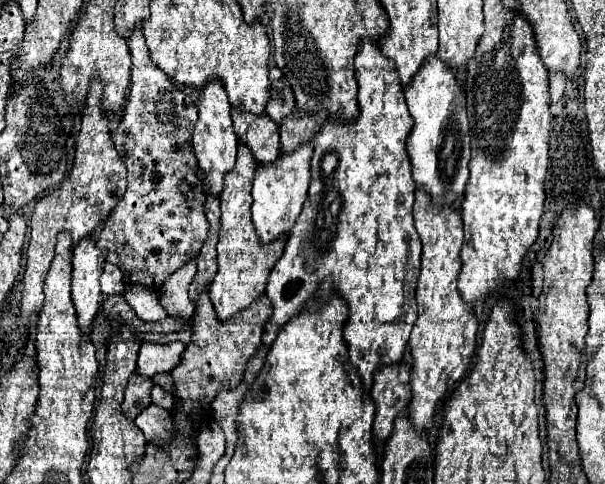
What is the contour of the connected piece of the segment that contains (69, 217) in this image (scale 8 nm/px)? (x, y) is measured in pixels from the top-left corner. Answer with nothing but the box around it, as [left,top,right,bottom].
[20,79,126,329]

